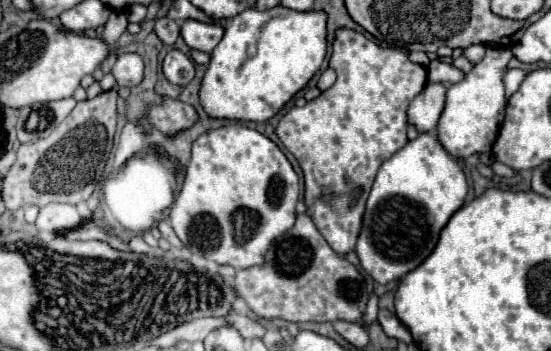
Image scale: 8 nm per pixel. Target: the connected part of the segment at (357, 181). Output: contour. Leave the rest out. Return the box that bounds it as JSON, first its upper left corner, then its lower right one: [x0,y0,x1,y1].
[276,30,426,256]

